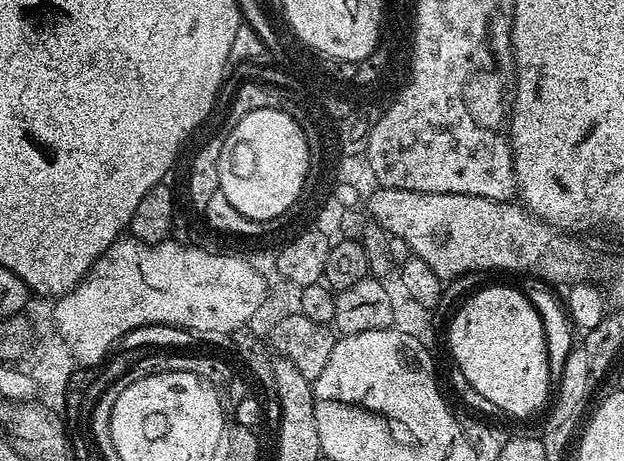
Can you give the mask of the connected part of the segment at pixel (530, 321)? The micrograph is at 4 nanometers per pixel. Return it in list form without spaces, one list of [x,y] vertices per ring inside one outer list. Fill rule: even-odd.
[[[492,285],[489,289],[480,289],[460,310],[456,313],[456,318],[452,321],[452,326],[448,329],[448,349],[452,352],[452,357],[456,360],[456,365],[460,368],[460,373],[465,382],[472,388],[472,392],[481,402],[489,401],[499,409],[501,414],[509,413],[512,417],[528,417],[535,409],[543,410],[549,404],[550,392],[548,393],[548,383],[550,376],[548,370],[547,345],[544,338],[543,321],[535,307],[524,297],[519,288],[511,289],[508,285]]]

